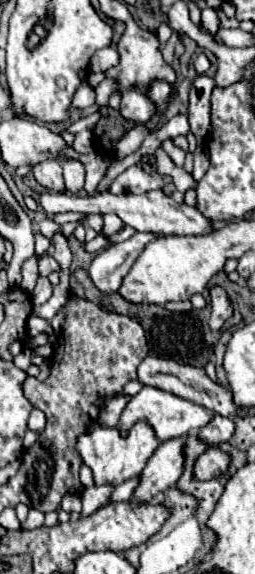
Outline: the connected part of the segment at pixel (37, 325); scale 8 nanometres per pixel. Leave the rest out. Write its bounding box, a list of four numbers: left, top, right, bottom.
[27,314,53,338]

